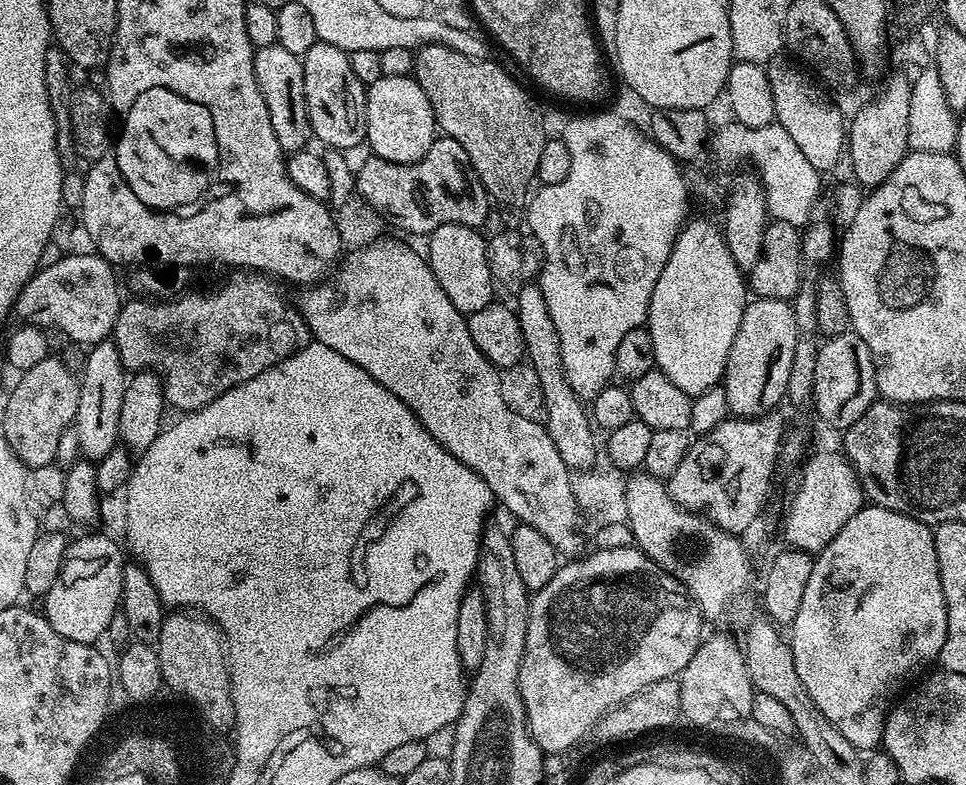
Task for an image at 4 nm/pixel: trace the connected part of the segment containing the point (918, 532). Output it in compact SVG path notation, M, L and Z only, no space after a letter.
M860 508L835 538L815 553L810 582L806 582L802 606L798 606L798 618L794 618L790 632L794 670L798 670L802 686L806 686L806 694L814 698L814 706L838 726L850 746L858 750L879 749L889 709L905 691L904 683L919 668L927 669L939 657L946 642L948 607L940 581L933 529L894 510Z

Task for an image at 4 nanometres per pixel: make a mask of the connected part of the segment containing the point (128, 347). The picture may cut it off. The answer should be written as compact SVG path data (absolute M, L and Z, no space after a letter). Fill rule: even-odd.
M236 270L231 275L232 277L229 278L228 284L214 289L213 292L184 292L181 296L174 297L173 300L168 300L169 298L131 298L132 300L125 299L120 305L120 313L116 319L116 327L112 330L111 339L116 341L116 349L125 369L132 372L143 372L145 370L155 372L164 384L165 401L171 407L173 404L174 407L181 408L179 410L181 413L197 412L202 406L214 402L214 398L226 394L226 390L238 386L242 382L250 382L250 378L254 378L258 374L262 374L262 370L282 362L293 352L300 352L310 342L308 323L304 321L304 316L301 312L296 311L289 301L288 304L284 301L284 296L280 293L279 288L281 285L275 279L269 278L264 274L257 274L252 270Z

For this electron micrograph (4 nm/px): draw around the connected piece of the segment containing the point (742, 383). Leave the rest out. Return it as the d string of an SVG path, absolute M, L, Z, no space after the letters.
M762 296L749 299L745 303L742 322L738 322L738 334L734 334L734 346L730 346L730 354L726 358L726 370L722 381L733 417L766 416L769 412L781 407L780 399L783 401L788 394L790 366L794 362L797 335L794 310L789 301Z

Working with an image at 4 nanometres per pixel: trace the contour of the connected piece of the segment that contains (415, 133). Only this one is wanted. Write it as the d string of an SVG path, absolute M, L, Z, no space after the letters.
M383 76L378 78L378 82L367 85L366 91L366 144L372 147L371 155L399 164L418 162L438 135L434 110L422 86L418 86L412 76Z

